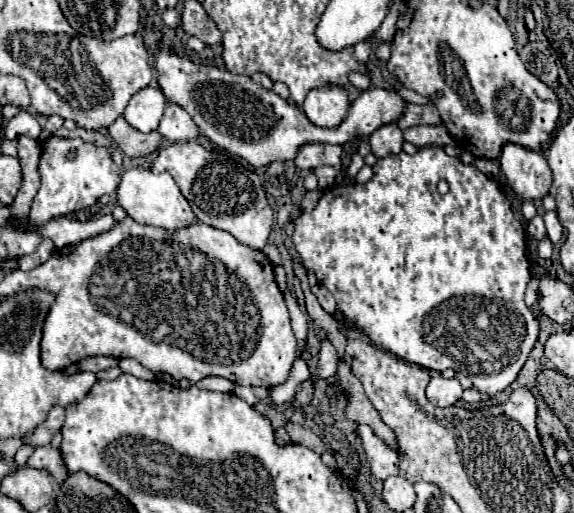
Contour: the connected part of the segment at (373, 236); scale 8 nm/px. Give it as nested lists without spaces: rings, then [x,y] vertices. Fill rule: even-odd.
[[[428,146],[420,148],[416,154],[406,154],[400,152],[396,156],[386,156],[380,158],[374,166],[374,178],[368,180],[366,184],[348,184],[348,186],[338,186],[322,194],[320,202],[312,212],[300,212],[294,218],[294,248],[302,258],[302,264],[306,270],[314,272],[318,282],[334,296],[338,310],[354,322],[376,346],[388,350],[390,354],[396,354],[398,358],[418,364],[428,370],[446,370],[452,368],[464,376],[468,376],[474,384],[476,390],[484,394],[496,394],[506,390],[518,376],[520,368],[524,366],[536,338],[538,338],[538,320],[534,314],[526,308],[524,304],[524,290],[526,284],[530,282],[530,264],[526,258],[526,244],[524,244],[524,228],[522,224],[514,218],[512,206],[504,192],[500,190],[498,182],[482,174],[476,166],[466,166],[458,158],[450,158],[444,148],[440,146]],[[442,170],[452,170],[452,190],[448,194],[438,192],[438,182],[442,180]]]

